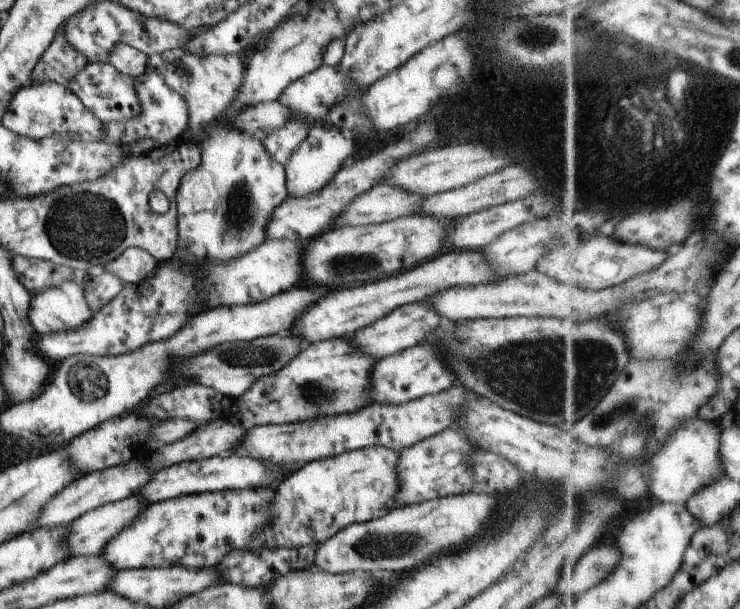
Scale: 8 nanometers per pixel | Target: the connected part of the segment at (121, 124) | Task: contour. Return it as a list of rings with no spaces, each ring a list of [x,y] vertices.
[[[155,71],[141,73],[132,79],[140,111],[132,119],[102,123],[100,140],[97,141],[122,146],[142,138],[150,138],[161,146],[179,140],[179,136],[188,126],[189,118],[184,100]]]

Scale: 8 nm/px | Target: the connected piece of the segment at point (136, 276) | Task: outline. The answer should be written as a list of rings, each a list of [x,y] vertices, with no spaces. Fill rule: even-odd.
[[[139,247],[126,248],[111,263],[104,266],[104,271],[117,275],[123,283],[136,285],[153,274],[157,269],[157,261]]]

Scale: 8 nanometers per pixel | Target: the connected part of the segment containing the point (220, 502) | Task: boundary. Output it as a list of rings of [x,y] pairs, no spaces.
[[[257,487],[179,495],[151,503],[104,546],[101,556],[117,571],[173,565],[213,567],[228,552],[245,549],[254,532],[270,524],[273,497],[273,487]]]

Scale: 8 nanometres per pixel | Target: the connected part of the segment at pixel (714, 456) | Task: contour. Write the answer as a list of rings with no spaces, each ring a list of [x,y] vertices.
[[[695,420],[685,428],[673,431],[664,447],[648,462],[652,468],[649,484],[653,496],[657,496],[659,502],[687,505],[697,491],[720,480],[724,470],[720,448],[719,430],[705,420]]]

